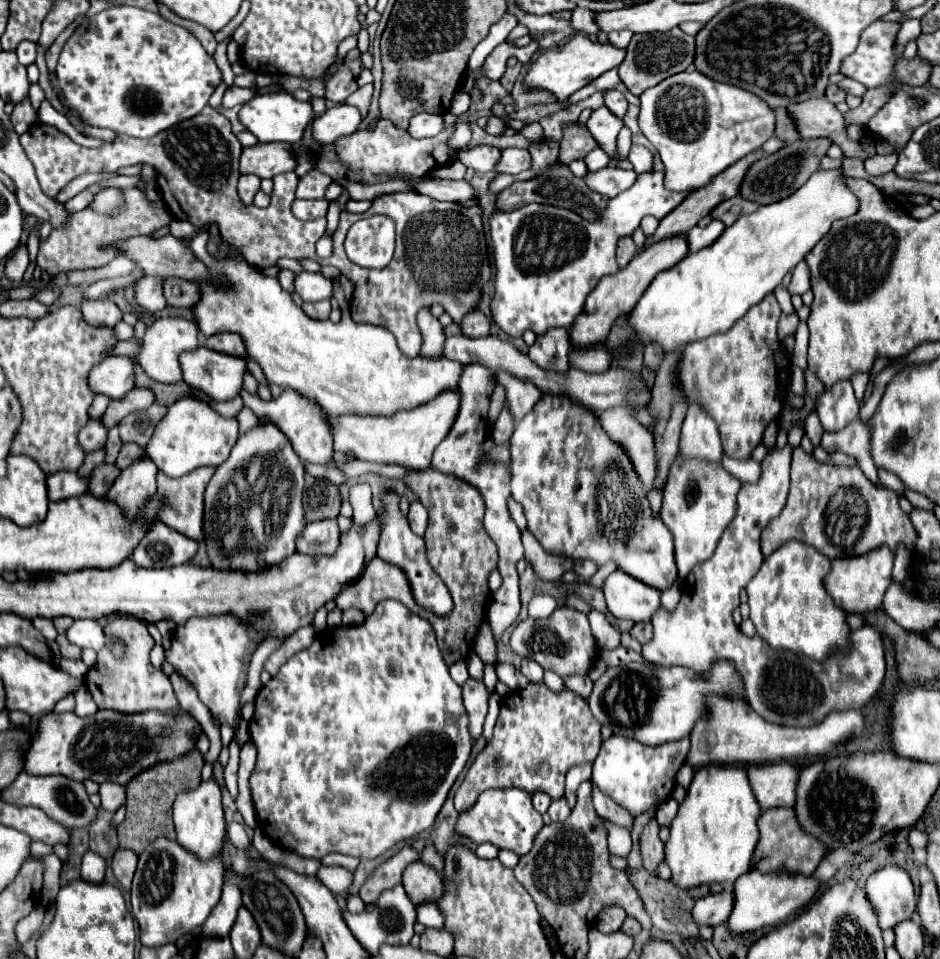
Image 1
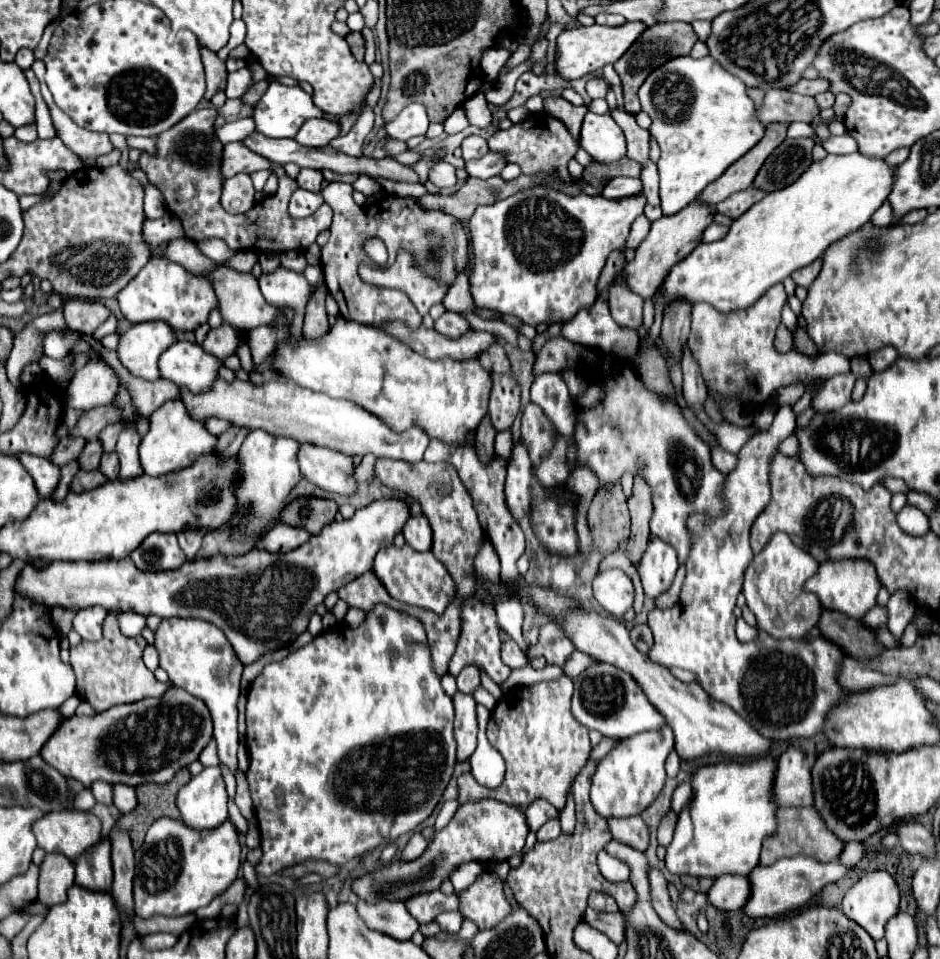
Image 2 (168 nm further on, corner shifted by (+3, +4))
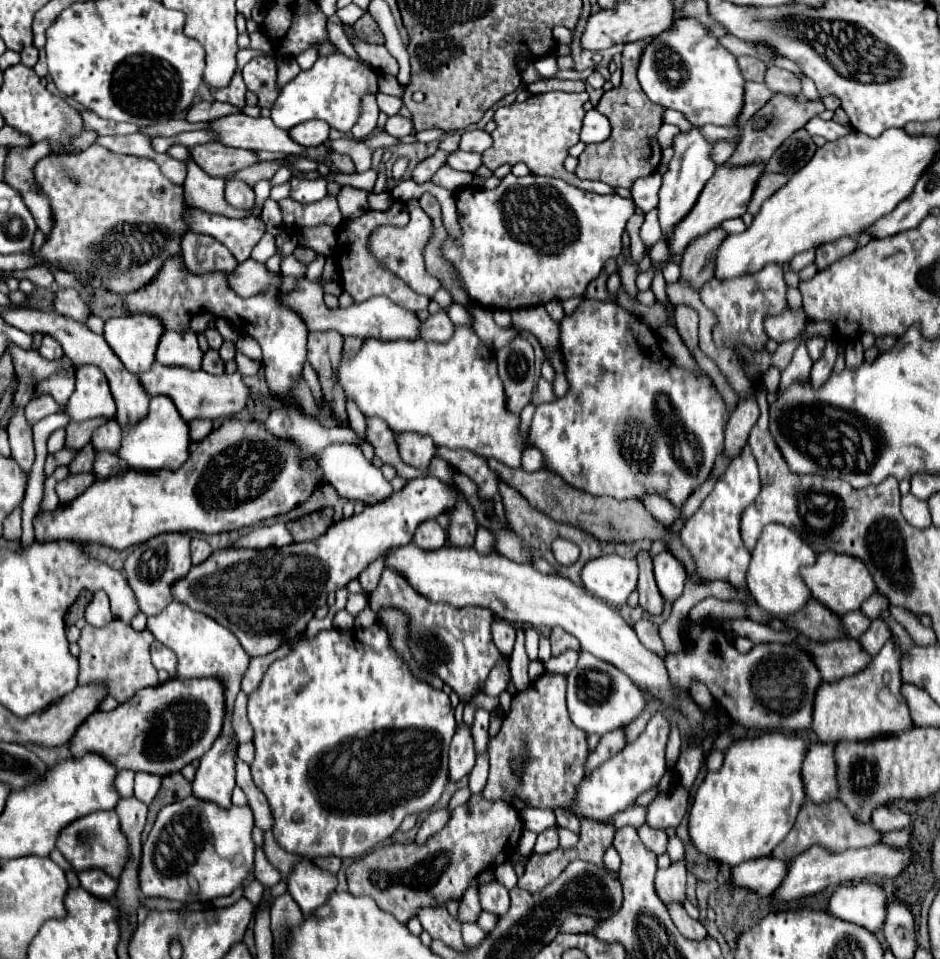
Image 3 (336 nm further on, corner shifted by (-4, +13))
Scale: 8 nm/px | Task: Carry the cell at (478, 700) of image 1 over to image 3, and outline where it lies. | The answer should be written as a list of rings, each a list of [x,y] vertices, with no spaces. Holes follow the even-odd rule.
[[[464,721],[456,727],[452,745],[450,745],[450,779],[458,781],[466,777],[476,763],[476,751],[474,751],[474,737],[472,727]]]

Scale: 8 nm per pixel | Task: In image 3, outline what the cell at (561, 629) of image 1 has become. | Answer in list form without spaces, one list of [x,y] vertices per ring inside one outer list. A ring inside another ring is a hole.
[[[552,627],[552,631],[550,631],[550,643],[552,643],[552,655],[554,657],[558,657],[560,653],[564,653],[568,649],[578,649],[580,647],[578,641],[576,641],[576,637],[572,637],[570,633],[566,633],[560,627]]]

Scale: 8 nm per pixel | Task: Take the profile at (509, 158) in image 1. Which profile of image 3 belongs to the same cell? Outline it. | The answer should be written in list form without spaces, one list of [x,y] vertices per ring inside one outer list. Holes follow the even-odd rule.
[[[454,151],[454,153],[450,153],[448,155],[448,159],[446,159],[446,163],[448,165],[452,165],[454,169],[460,169],[460,171],[470,171],[470,173],[474,173],[478,167],[482,167],[484,163],[482,163],[482,155],[480,153],[466,153],[466,151]]]

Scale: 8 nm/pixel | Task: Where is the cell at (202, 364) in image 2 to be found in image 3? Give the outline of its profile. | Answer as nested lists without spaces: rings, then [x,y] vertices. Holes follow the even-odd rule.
[[[164,331],[156,351],[156,361],[162,365],[184,365],[188,369],[202,369],[202,349],[192,331]]]

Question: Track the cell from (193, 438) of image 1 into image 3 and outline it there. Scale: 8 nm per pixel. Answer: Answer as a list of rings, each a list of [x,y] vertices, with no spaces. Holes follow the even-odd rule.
[[[156,395],[150,399],[148,415],[136,427],[122,433],[122,445],[118,453],[120,457],[124,457],[124,461],[128,461],[132,469],[144,469],[144,471],[164,469],[164,467],[178,469],[180,465],[184,465],[184,461],[188,461],[190,445],[192,445],[190,425],[180,417],[172,399]]]

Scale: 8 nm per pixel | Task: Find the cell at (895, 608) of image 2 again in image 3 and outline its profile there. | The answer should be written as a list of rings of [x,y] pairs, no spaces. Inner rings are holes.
[[[892,637],[864,671],[860,671],[848,679],[840,679],[836,683],[820,685],[820,689],[816,693],[816,709],[814,709],[812,729],[822,743],[840,743],[846,739],[848,741],[868,741],[868,739],[876,739],[882,735],[894,735],[894,733],[908,731],[914,727],[914,721],[910,717],[910,709],[908,709],[900,689],[902,689],[900,645],[898,645],[898,637]]]

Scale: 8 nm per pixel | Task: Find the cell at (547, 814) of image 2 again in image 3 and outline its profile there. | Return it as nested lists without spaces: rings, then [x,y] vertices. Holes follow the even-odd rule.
[[[556,807],[556,809],[554,809],[554,817],[556,817],[556,823],[558,823],[560,827],[568,827],[570,831],[578,833],[580,821],[576,819],[576,813],[574,813],[574,811],[568,811],[566,807]]]

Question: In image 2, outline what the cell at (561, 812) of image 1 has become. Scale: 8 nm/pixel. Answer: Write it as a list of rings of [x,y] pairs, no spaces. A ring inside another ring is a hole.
[[[551,820],[547,822],[545,826],[541,826],[537,830],[537,842],[547,842],[547,840],[553,840],[561,834],[561,826],[559,826],[559,820]]]

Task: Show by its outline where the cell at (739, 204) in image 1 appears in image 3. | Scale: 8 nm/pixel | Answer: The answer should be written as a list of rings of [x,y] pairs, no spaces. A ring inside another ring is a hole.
[[[762,173],[760,179],[756,181],[756,187],[754,187],[754,193],[752,193],[752,199],[750,199],[750,205],[748,205],[748,213],[750,215],[756,215],[762,207],[762,203],[774,193],[778,191],[788,179],[780,173]]]

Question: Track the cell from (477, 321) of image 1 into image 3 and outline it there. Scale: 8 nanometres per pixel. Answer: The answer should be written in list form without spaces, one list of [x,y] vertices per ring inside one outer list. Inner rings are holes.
[[[440,309],[436,315],[430,315],[424,321],[424,337],[422,339],[444,343],[444,341],[452,339],[452,335],[454,335],[454,323],[450,321],[450,317],[444,309]]]

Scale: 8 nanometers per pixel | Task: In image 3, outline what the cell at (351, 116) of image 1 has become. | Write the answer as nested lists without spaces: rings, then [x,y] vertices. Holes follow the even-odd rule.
[[[318,119],[304,121],[290,129],[290,137],[304,147],[322,145],[328,139],[328,133],[330,133],[330,125],[324,121],[318,121]]]

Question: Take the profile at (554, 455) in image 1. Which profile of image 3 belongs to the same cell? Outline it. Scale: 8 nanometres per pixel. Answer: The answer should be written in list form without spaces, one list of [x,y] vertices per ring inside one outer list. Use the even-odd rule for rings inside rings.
[[[662,551],[654,557],[654,575],[658,589],[666,601],[674,601],[682,595],[686,567],[670,551]]]

